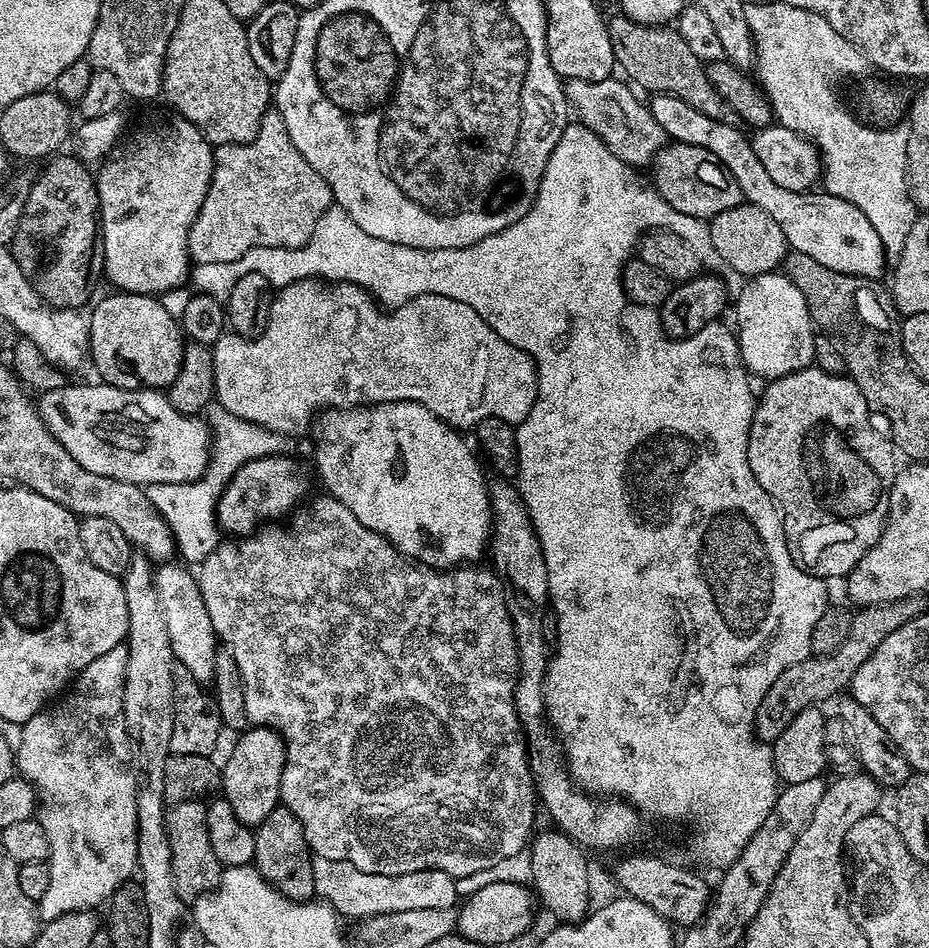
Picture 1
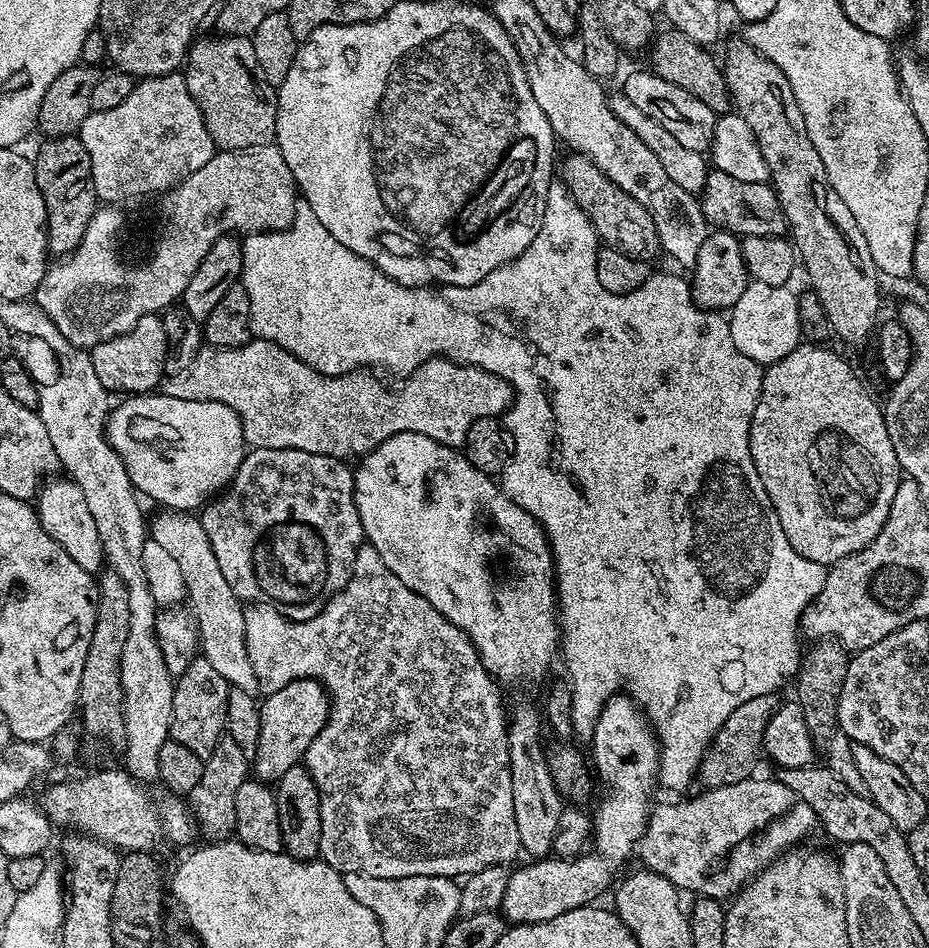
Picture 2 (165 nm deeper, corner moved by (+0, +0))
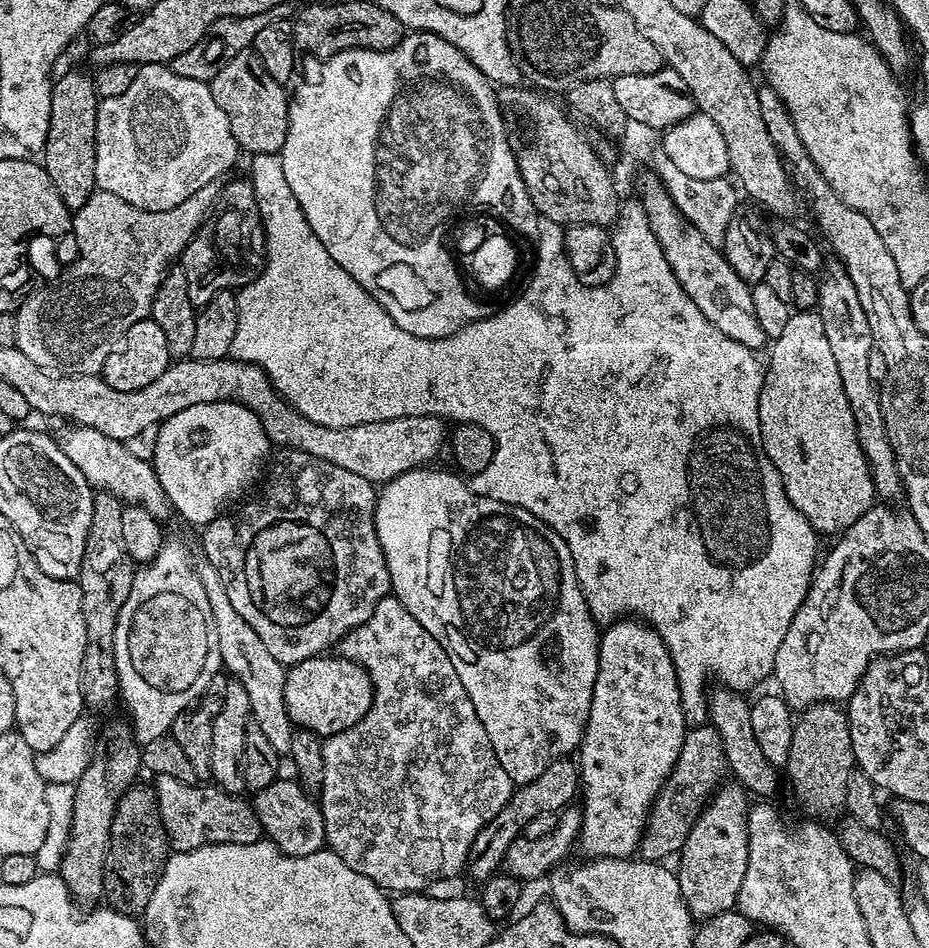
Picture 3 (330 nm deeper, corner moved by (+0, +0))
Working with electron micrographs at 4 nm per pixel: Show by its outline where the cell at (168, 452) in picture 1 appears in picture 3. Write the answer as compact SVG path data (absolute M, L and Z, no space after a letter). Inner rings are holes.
M234 400L206 402L178 410L178 414L161 422L155 432L156 441L152 444L150 459L153 470L158 474L158 482L162 482L162 490L175 515L197 526L209 524L225 511L224 503L227 500L242 495L244 488L251 486L252 479L259 474L270 449L270 441L262 422L247 406Z

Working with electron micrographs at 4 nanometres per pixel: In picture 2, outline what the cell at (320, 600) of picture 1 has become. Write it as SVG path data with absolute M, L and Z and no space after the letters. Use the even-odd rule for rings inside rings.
M365 542L356 551L354 575L341 592L334 594L326 606L309 620L289 620L275 608L266 604L254 604L244 609L246 618L246 650L250 654L250 666L254 666L257 689L267 694L282 690L295 680L316 680L328 692L328 721L326 726L310 742L303 758L303 765L312 775L320 799L322 818L322 842L319 859L325 860L335 872L362 874L370 878L410 878L411 876L450 876L467 878L473 872L495 864L511 865L516 855L521 855L518 838L518 822L514 820L514 794L510 790L510 750L508 749L509 713L504 712L504 700L500 697L501 685L491 672L484 669L476 647L458 626L454 626L426 598L414 594L382 562L378 550Z

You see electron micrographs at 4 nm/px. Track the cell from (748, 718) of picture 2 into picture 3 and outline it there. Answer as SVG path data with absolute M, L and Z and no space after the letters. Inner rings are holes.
M692 726L684 733L682 750L678 750L678 762L674 762L674 770L666 778L662 790L656 796L652 808L648 811L648 821L644 827L644 836L640 840L639 855L645 860L663 861L663 856L675 857L681 846L686 842L694 822L700 816L700 811L706 807L712 799L712 793L725 783L729 775L726 762L726 750L722 748L722 738L718 738L718 730L711 726Z

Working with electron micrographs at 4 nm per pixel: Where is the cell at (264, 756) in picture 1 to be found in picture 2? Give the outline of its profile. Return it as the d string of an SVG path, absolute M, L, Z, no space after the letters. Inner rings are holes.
M295 680L282 690L274 690L263 697L260 704L262 731L258 733L256 757L250 761L255 779L275 782L290 770L290 766L303 761L306 750L328 721L328 692L316 680Z

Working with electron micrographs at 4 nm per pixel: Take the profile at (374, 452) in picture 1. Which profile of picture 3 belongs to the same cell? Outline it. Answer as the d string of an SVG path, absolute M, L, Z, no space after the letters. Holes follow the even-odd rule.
M425 466L415 468L406 474L394 477L393 480L389 480L387 484L379 489L376 497L376 533L378 534L378 542L384 551L386 566L390 570L391 595L395 596L398 602L402 602L402 606L406 606L406 610L410 610L410 614L414 614L414 618L418 618L418 622L422 626L422 630L426 630L426 634L430 634L444 647L450 662L454 662L454 670L458 670L458 678L462 678L462 686L466 686L466 694L470 694L470 702L474 702L478 722L482 722L482 730L486 730L486 734L490 738L490 746L494 746L494 754L498 754L498 762L502 762L502 770L506 770L506 774L511 778L513 785L519 786L538 778L538 774L542 774L542 770L546 770L546 766L550 766L556 759L571 757L579 749L580 738L584 735L584 727L588 722L590 702L594 694L594 678L598 678L598 650L600 649L602 632L595 618L590 614L588 598L580 589L578 574L574 570L574 558L570 554L570 546L566 546L564 539L550 526L546 526L546 522L542 522L537 516L530 514L530 510L522 510L518 506L510 506L506 502L498 502L494 498L480 496L472 489L471 483L463 475L457 474L455 471L452 472L439 472L436 466Z

